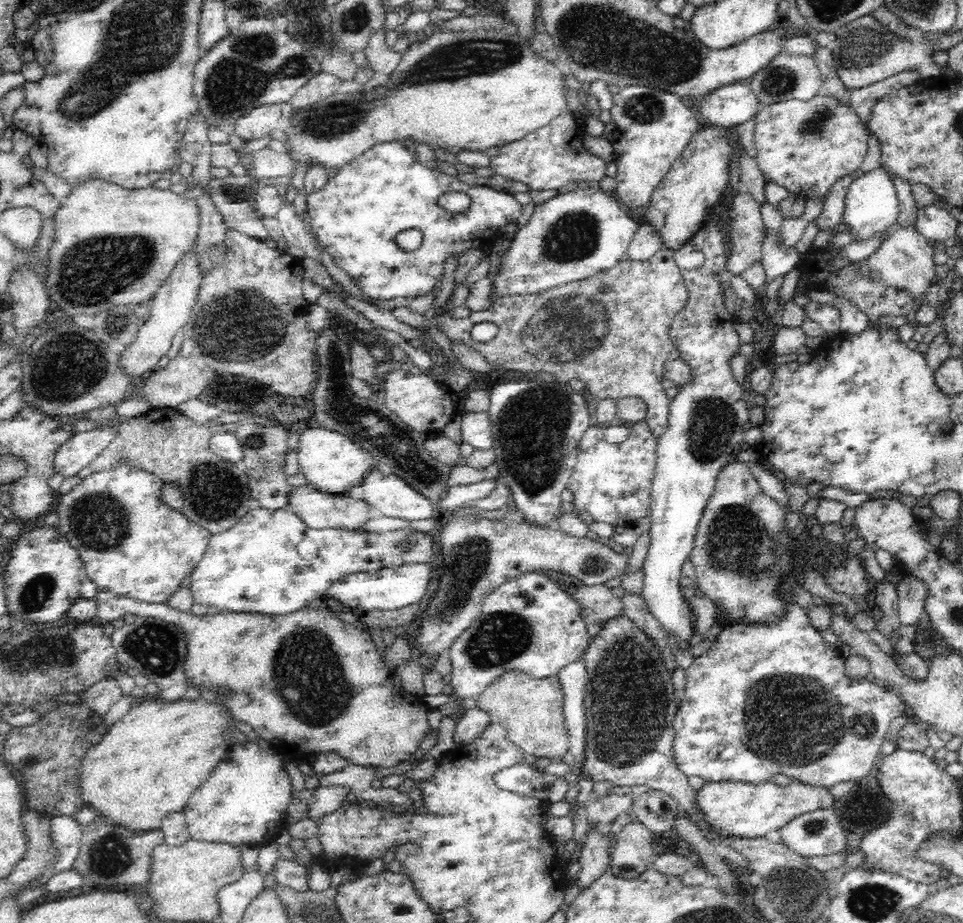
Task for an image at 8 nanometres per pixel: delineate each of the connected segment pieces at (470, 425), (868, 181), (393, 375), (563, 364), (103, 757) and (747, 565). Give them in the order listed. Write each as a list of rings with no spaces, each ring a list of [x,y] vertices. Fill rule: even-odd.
[[[472,412],[462,415],[462,442],[474,449],[488,450],[493,448],[493,432],[489,412]]]
[[[882,167],[873,168],[870,172],[858,176],[847,188],[845,196],[844,222],[848,226],[853,241],[861,241],[883,231],[897,220],[900,214],[895,180]]]
[[[402,367],[390,372],[384,389],[386,397],[382,402],[402,423],[416,432],[441,434],[446,425],[458,414],[456,395],[446,388],[441,388],[431,377],[410,374]]]
[[[662,248],[648,260],[636,262],[625,258],[612,268],[584,280],[556,285],[536,294],[506,296],[483,311],[470,312],[466,318],[456,318],[447,312],[428,320],[424,314],[414,312],[408,305],[392,308],[392,314],[400,322],[414,328],[424,331],[436,328],[451,341],[468,344],[488,361],[492,371],[504,368],[525,374],[539,372],[545,378],[566,384],[572,380],[580,380],[598,400],[610,396],[618,402],[627,397],[637,397],[647,409],[645,421],[657,438],[668,425],[671,402],[662,386],[662,380],[665,379],[664,364],[680,360],[672,339],[668,337],[669,324],[688,304],[688,300],[689,292],[681,269],[676,264],[674,251]],[[478,322],[497,324],[498,335],[490,342],[476,342],[471,336],[471,330]]]
[[[138,700],[133,703],[132,708],[123,718],[114,722],[110,726],[110,730],[104,733],[100,742],[93,744],[87,748],[77,764],[77,773],[75,774],[75,792],[77,799],[81,802],[82,807],[91,808],[96,813],[97,819],[101,819],[106,825],[116,826],[126,829],[126,831],[136,832],[138,834],[147,834],[148,832],[155,832],[161,829],[164,818],[171,813],[184,811],[187,800],[192,796],[192,793],[202,784],[209,775],[209,772],[214,768],[216,762],[222,760],[224,754],[224,730],[230,728],[226,722],[228,714],[218,706],[212,706],[203,700],[176,700],[176,702],[160,702],[159,700]]]
[[[733,460],[730,464],[724,466],[723,470],[718,474],[717,482],[713,493],[708,499],[707,505],[704,507],[702,518],[700,519],[697,533],[693,542],[692,550],[689,552],[688,560],[694,565],[697,574],[697,585],[701,593],[708,597],[714,604],[718,603],[722,607],[722,611],[727,614],[727,618],[732,618],[735,624],[768,624],[769,621],[776,621],[784,614],[786,602],[781,599],[778,594],[779,587],[784,584],[784,580],[792,573],[794,566],[794,556],[796,553],[796,542],[798,539],[792,538],[792,530],[786,527],[785,515],[786,506],[779,504],[769,495],[766,495],[760,488],[754,475],[745,462]]]

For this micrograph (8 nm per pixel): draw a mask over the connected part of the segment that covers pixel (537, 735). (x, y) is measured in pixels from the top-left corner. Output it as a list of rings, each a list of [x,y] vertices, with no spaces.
[[[506,671],[501,672],[500,676],[497,676],[490,684],[487,684],[484,687],[484,690],[475,696],[476,706],[487,713],[490,717],[492,723],[501,724],[507,730],[507,739],[510,742],[513,742],[518,746],[518,748],[522,749],[525,754],[534,755],[535,757],[548,757],[548,758],[560,758],[566,751],[567,751],[567,730],[564,724],[563,719],[563,692],[561,689],[561,682],[559,681],[558,676],[542,678],[542,679],[534,679],[530,678],[528,675],[525,675],[523,672],[520,671]]]

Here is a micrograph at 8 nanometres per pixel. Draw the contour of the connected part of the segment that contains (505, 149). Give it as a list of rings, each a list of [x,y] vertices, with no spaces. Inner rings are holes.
[[[566,106],[558,116],[552,117],[535,131],[529,132],[524,139],[500,147],[497,155],[490,157],[493,174],[524,182],[530,190],[556,190],[574,182],[604,180],[609,162],[584,148],[584,125],[585,122],[581,123],[580,116]]]

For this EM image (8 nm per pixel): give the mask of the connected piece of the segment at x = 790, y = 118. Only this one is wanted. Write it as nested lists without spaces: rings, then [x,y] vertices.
[[[821,92],[808,100],[792,99],[768,104],[755,116],[754,142],[757,163],[765,178],[785,187],[789,193],[806,198],[806,202],[823,200],[824,195],[828,194],[838,180],[862,168],[871,144],[871,133],[868,130],[849,101],[842,103],[835,96]]]

